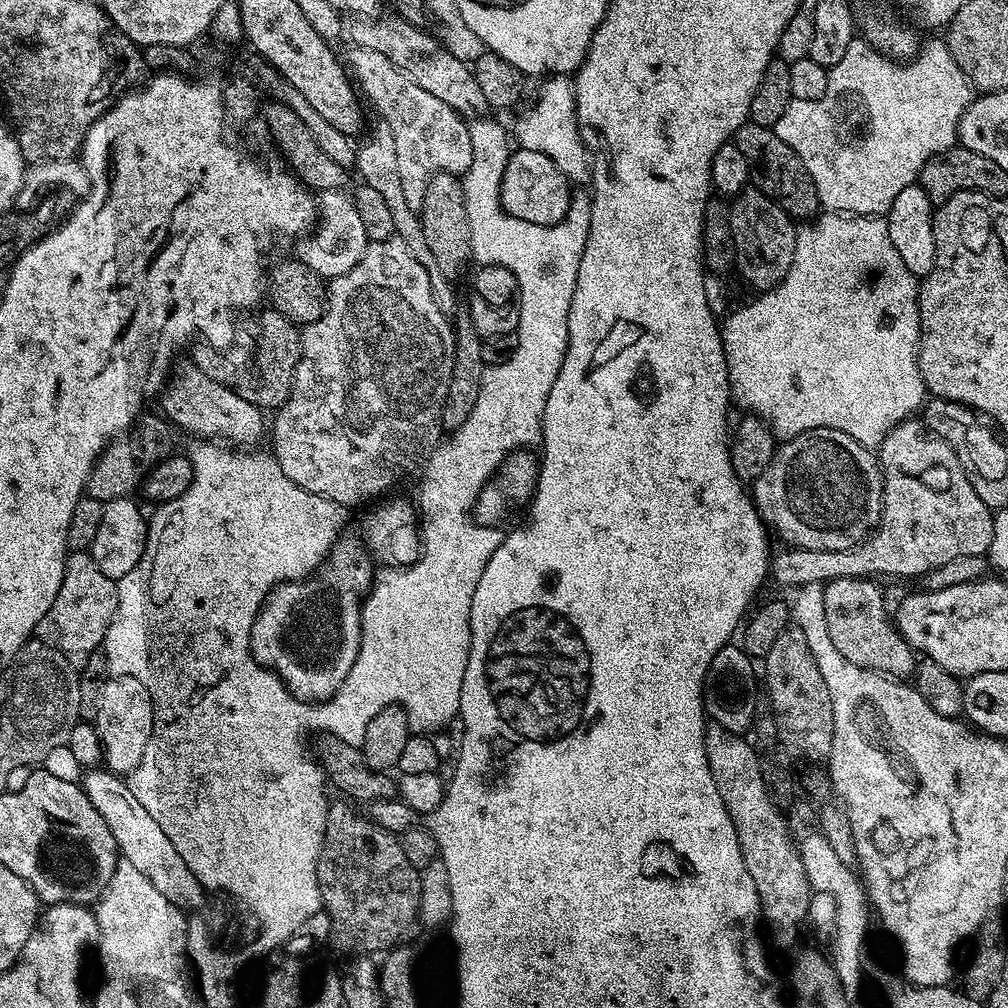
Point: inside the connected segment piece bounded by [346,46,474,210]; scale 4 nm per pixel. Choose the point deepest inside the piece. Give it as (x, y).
(431, 138)

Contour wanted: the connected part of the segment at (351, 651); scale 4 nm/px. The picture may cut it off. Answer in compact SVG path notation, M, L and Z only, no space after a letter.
M337 543L336 547L328 553L328 559L316 569L315 573L299 582L285 582L277 584L275 588L269 592L268 597L264 600L264 606L260 613L256 615L256 621L252 627L250 634L250 646L252 647L252 657L258 661L263 668L270 672L275 672L279 680L284 681L284 687L289 688L292 693L300 700L309 702L323 702L331 700L332 696L342 686L342 682L346 678L346 674L350 674L350 666L354 666L354 662L360 653L360 610L362 607L362 597L371 589L374 583L374 571L372 572L372 564L368 560L364 560L364 552L360 548L355 548L352 544Z

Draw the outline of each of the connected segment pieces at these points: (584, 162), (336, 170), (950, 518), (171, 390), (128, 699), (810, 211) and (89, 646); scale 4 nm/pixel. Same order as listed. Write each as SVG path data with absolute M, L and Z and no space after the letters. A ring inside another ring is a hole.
M554 74L543 84L539 101L516 126L515 141L517 138L517 145L521 148L546 154L567 175L569 183L587 185L591 181L591 157L577 126L575 83L569 75Z
M268 102L268 105L262 108L262 115L268 127L271 143L274 142L280 147L285 160L283 163L300 179L300 183L305 188L315 190L317 193L326 190L350 189L352 201L358 206L358 214L362 214L362 226L366 226L369 241L390 240L397 235L393 215L390 214L389 205L385 203L385 199L373 187L363 182L356 182L356 185L351 188L349 169L338 166L338 162L333 162L326 155L326 150L318 146L314 134L310 134L310 126L306 126L306 122L302 122L302 118L298 118L298 114L290 110L290 106L279 102Z
M919 419L903 420L888 438L880 443L878 459L884 479L884 505L880 511L879 525L872 529L868 539L863 544L837 552L815 552L809 548L789 547L784 550L788 552L780 552L777 556L775 553L770 560L771 583L796 590L805 584L827 582L847 576L920 578L935 568L945 566L946 562L951 562L954 558L967 555L983 557L989 551L994 534L993 509L988 508L986 502L978 498L974 486L970 486L970 478L966 478L966 469L954 454L954 450L949 444L932 435Z
M180 362L175 365L159 397L160 404L164 407L163 415L176 428L178 426L184 432L193 432L196 438L204 442L223 442L228 446L256 446L263 436L265 439L265 413L247 395L239 396L232 386L221 382L215 375L207 376L198 365L200 364L196 362Z
M129 676L108 678L96 696L96 720L94 719L94 727L103 748L103 767L107 771L117 774L132 773L138 766L138 762L142 762L142 754L146 754L146 742L150 742L152 722L152 699L146 686L142 686L142 682L138 682L138 678Z
M749 122L738 129L734 142L738 150L742 150L742 158L746 158L751 183L760 188L762 194L778 202L778 206L782 206L782 210L786 210L793 220L807 222L821 211L818 190L806 166L802 166L802 158L798 158L798 154L794 154L794 150L790 150L782 138L778 138L775 128Z
M69 551L68 558L64 561L62 586L58 586L58 598L54 598L42 622L36 624L34 636L46 646L68 657L69 661L77 662L76 660L90 655L95 648L97 651L103 645L106 630L110 630L110 622L114 622L117 610L116 581L98 570L89 551Z

